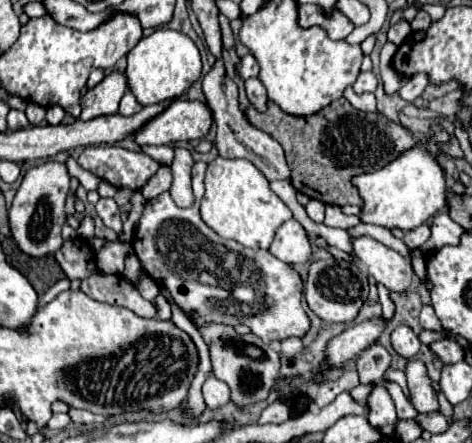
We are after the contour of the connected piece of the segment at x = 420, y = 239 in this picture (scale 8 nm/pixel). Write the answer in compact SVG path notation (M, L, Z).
M423 223L423 225L419 225L419 229L413 229L411 233L405 233L403 241L407 243L407 247L411 247L411 249L419 249L429 237L431 237L431 229L429 229L427 223Z

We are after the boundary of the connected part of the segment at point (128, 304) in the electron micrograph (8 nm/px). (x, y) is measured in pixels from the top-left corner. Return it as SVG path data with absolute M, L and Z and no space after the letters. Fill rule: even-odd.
M95 273L87 279L81 281L81 291L97 301L111 303L125 307L133 311L139 317L155 317L155 307L151 301L143 299L135 285L127 281L125 277L115 277L115 275L105 275L105 273Z

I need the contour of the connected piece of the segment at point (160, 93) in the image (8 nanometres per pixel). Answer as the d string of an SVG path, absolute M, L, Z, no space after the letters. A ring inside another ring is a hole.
M157 29L155 33L143 37L127 53L127 85L141 105L161 103L171 97L181 97L189 91L193 81L201 75L201 55L195 43L179 31Z

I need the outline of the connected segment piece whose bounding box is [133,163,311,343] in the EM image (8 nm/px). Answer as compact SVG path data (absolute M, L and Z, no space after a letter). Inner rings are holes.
M205 163L193 165L195 203L191 207L177 207L167 191L145 203L133 237L133 249L143 271L169 291L173 301L183 309L185 315L191 317L197 327L209 323L233 327L247 325L253 335L265 343L285 341L289 337L301 339L309 331L311 323L301 307L303 281L299 273L291 265L273 257L269 251L249 249L237 241L223 239L203 223L199 215L199 203L205 193L205 169ZM189 257L207 261L189 267Z

